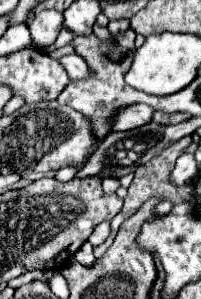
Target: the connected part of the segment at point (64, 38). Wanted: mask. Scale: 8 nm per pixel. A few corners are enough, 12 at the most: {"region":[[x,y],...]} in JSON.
{"region":[[67,28],[61,30],[55,44],[49,48],[39,48],[43,54],[51,54],[57,48],[69,44],[75,34],[71,34]]}

